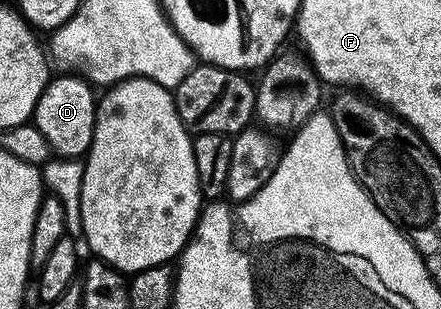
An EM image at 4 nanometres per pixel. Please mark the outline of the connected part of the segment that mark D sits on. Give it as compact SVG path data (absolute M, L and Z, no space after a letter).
M84 77L57 78L50 81L43 92L32 121L43 132L43 140L53 150L58 159L75 158L85 160L95 140L98 95L93 95L94 87Z

